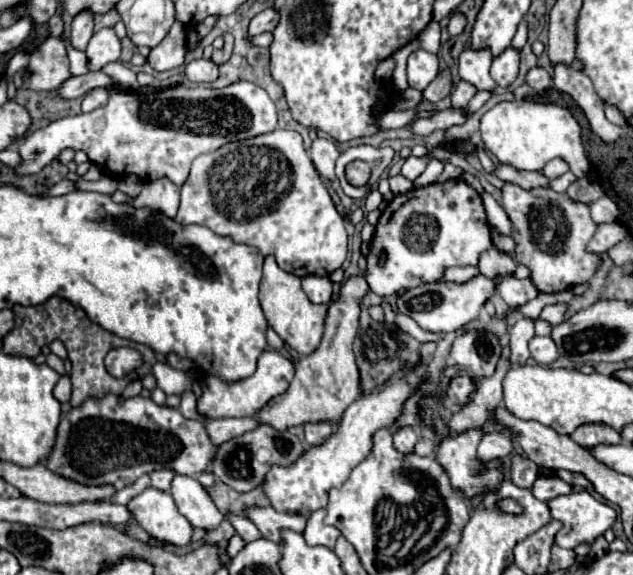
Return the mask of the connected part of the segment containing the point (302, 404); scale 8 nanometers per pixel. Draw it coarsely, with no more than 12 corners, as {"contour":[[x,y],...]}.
{"contour":[[364,277],[346,281],[320,347],[260,423],[338,425],[360,399],[352,353]]}

